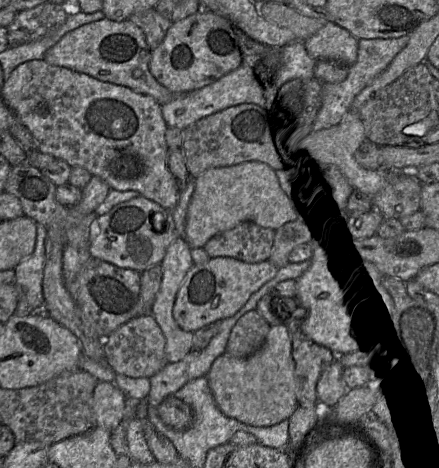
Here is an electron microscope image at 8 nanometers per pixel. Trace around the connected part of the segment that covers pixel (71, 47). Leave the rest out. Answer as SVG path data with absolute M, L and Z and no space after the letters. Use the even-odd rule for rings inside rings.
M103 18L66 33L49 48L44 58L54 66L87 74L98 80L125 86L132 91L151 96L159 104L170 101L176 94L161 85L149 71L151 50L143 31L129 20Z

